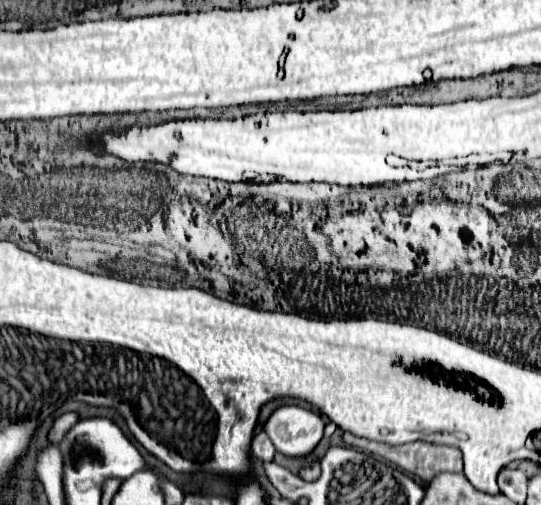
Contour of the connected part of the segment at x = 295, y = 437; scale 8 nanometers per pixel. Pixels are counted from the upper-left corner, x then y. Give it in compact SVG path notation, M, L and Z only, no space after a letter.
M282 406L266 422L266 434L276 450L288 458L312 454L324 436L324 422L318 414L300 406Z

